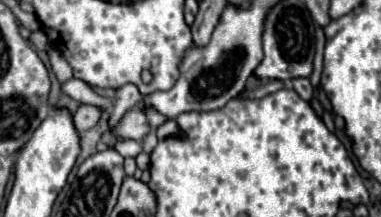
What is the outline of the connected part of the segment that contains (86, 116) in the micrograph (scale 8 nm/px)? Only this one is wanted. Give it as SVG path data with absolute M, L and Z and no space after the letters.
M80 105L80 107L76 109L76 113L72 115L72 121L74 121L76 131L82 133L82 131L94 127L94 125L98 123L100 115L102 115L102 111L100 111L98 107L92 107L92 105Z

